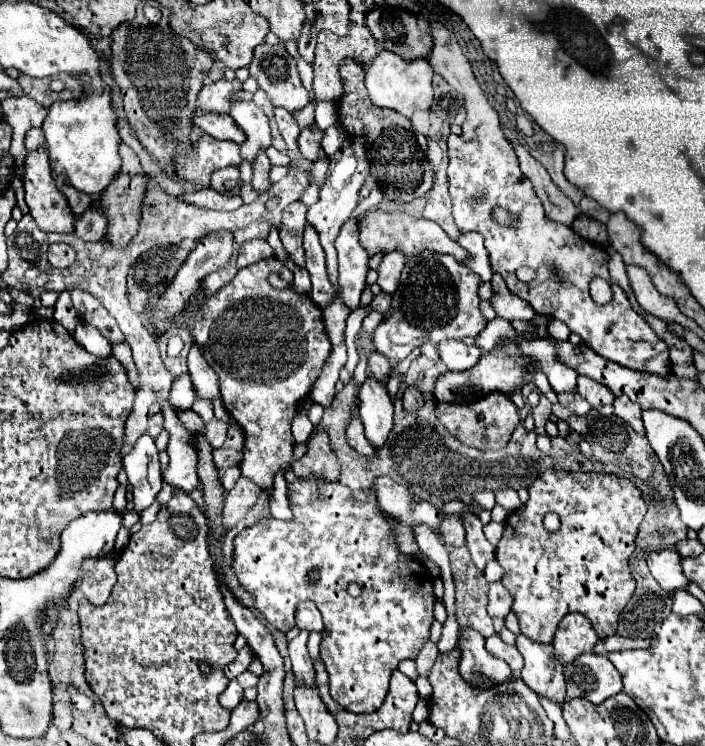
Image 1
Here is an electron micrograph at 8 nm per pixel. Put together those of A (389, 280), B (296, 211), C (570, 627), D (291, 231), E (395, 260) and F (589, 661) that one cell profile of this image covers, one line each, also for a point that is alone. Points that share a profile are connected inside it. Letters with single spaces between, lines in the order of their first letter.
A E
B D
C
F

